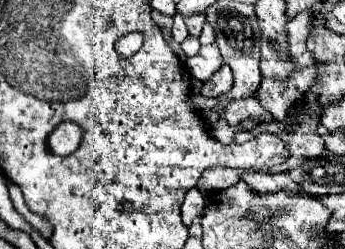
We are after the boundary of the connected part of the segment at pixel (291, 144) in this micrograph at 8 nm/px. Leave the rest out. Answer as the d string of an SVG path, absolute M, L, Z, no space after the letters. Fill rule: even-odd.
M307 111L307 117L301 121L299 127L295 127L291 133L285 133L285 127L281 121L261 123L255 131L241 131L234 137L235 144L243 144L263 131L279 135L287 143L289 157L283 165L277 167L277 171L289 171L297 165L301 165L305 159L323 155L323 141L319 135L319 117L313 111Z

